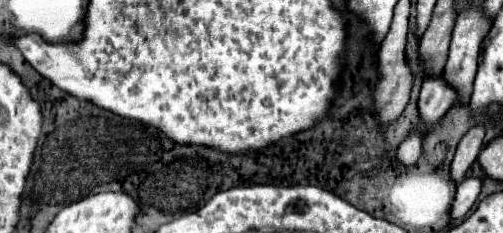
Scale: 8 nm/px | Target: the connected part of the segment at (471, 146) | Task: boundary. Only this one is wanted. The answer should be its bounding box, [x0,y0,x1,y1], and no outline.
[452,125,484,181]

